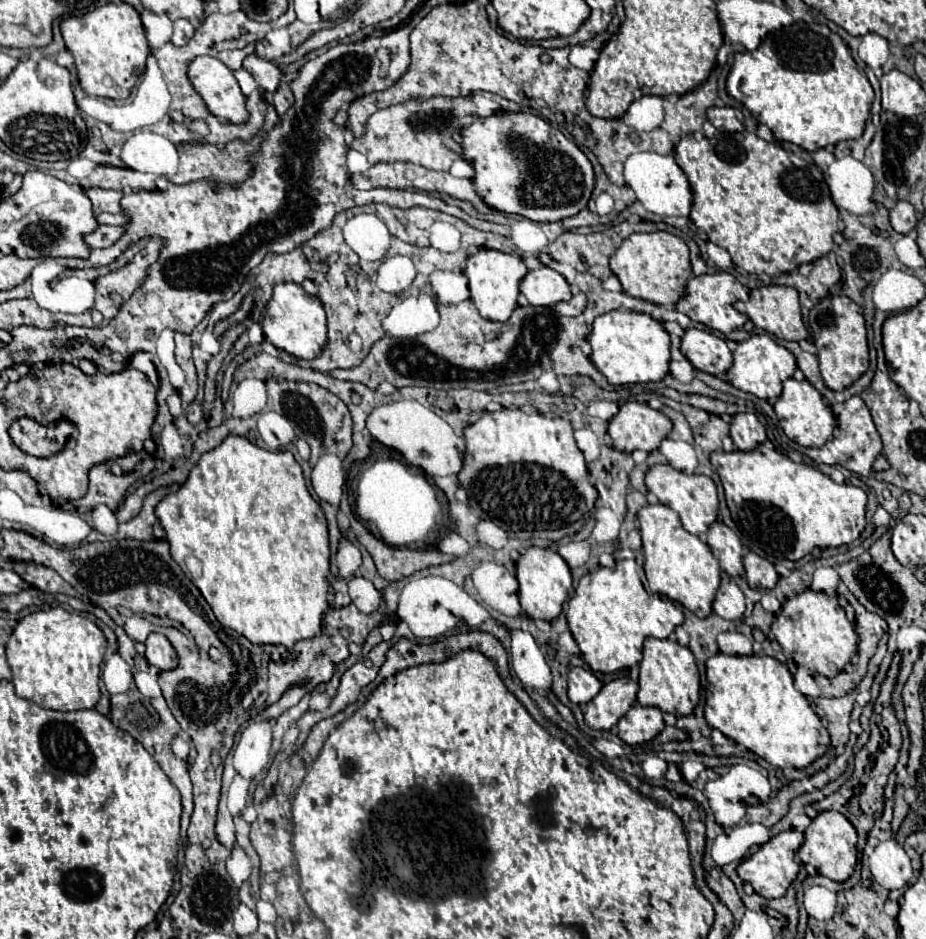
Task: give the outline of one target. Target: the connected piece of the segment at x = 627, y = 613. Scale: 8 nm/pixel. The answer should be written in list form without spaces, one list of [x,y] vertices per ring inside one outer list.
[[[620,560],[614,568],[588,572],[568,602],[568,626],[594,672],[612,674],[640,664],[646,638],[668,638],[684,622],[682,610],[672,600],[644,590],[642,571],[634,560]]]

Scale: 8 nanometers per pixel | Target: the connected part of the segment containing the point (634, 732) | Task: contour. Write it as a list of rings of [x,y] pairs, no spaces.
[[[634,704],[630,712],[618,722],[618,738],[626,744],[642,744],[664,730],[664,712],[658,708],[644,708]]]

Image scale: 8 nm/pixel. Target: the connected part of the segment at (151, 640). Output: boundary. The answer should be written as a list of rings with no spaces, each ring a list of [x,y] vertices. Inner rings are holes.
[[[150,634],[146,640],[146,660],[160,668],[162,672],[166,670],[174,670],[174,666],[178,666],[178,654],[172,648],[172,644],[168,642],[166,636],[162,634]]]

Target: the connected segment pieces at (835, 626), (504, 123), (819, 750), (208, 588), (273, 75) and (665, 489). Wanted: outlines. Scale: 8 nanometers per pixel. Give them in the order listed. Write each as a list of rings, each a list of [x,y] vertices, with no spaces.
[[[806,590],[790,598],[776,616],[772,624],[772,634],[776,636],[784,654],[792,656],[798,666],[814,668],[826,678],[842,672],[842,668],[858,652],[858,634],[854,630],[854,624],[846,618],[846,612],[838,604],[838,598],[824,592]]]
[[[500,112],[474,118],[460,130],[462,156],[474,168],[474,188],[478,196],[504,214],[518,214],[534,222],[558,222],[586,208],[594,172],[584,152],[558,128],[530,112]]]
[[[716,654],[706,662],[708,676],[708,696],[704,706],[704,716],[708,724],[720,730],[724,736],[742,744],[750,752],[758,754],[766,762],[778,768],[806,768],[814,760],[826,754],[830,748],[830,736],[822,726],[818,714],[810,708],[810,702],[802,692],[796,690],[790,670],[774,658],[768,656],[726,656]]]
[[[228,436],[218,448],[206,452],[200,456],[198,464],[192,468],[188,480],[172,494],[168,494],[156,508],[156,516],[166,532],[166,538],[170,542],[170,552],[172,558],[182,566],[182,558],[184,556],[196,556],[204,570],[202,576],[198,580],[194,580],[194,584],[198,586],[198,590],[202,592],[202,596],[206,598],[206,602],[210,604],[214,616],[218,618],[218,622],[222,626],[228,626],[232,630],[236,630],[238,634],[244,634],[252,644],[282,644],[282,646],[294,646],[298,640],[306,640],[306,638],[314,638],[320,636],[322,632],[322,618],[324,618],[324,610],[328,608],[326,596],[328,596],[328,574],[330,574],[330,546],[328,546],[328,528],[326,528],[326,518],[324,512],[320,508],[320,504],[310,496],[308,488],[306,488],[306,480],[302,476],[302,468],[300,464],[294,460],[292,452],[284,450],[284,452],[270,452],[264,450],[256,444],[252,444],[250,440],[242,438],[242,436]]]
[[[250,54],[246,56],[244,60],[244,70],[248,70],[254,80],[258,82],[258,86],[266,92],[274,92],[280,88],[280,78],[282,78],[282,70],[270,62],[270,60],[264,60],[264,58],[258,58],[256,54]]]
[[[654,464],[646,474],[646,486],[650,492],[654,492],[658,496],[658,500],[662,504],[666,504],[678,512],[682,526],[690,534],[704,536],[706,530],[710,528],[710,524],[718,520],[718,492],[716,492],[714,480],[708,476],[700,476],[700,474],[688,476],[684,472],[674,470],[668,464]]]

